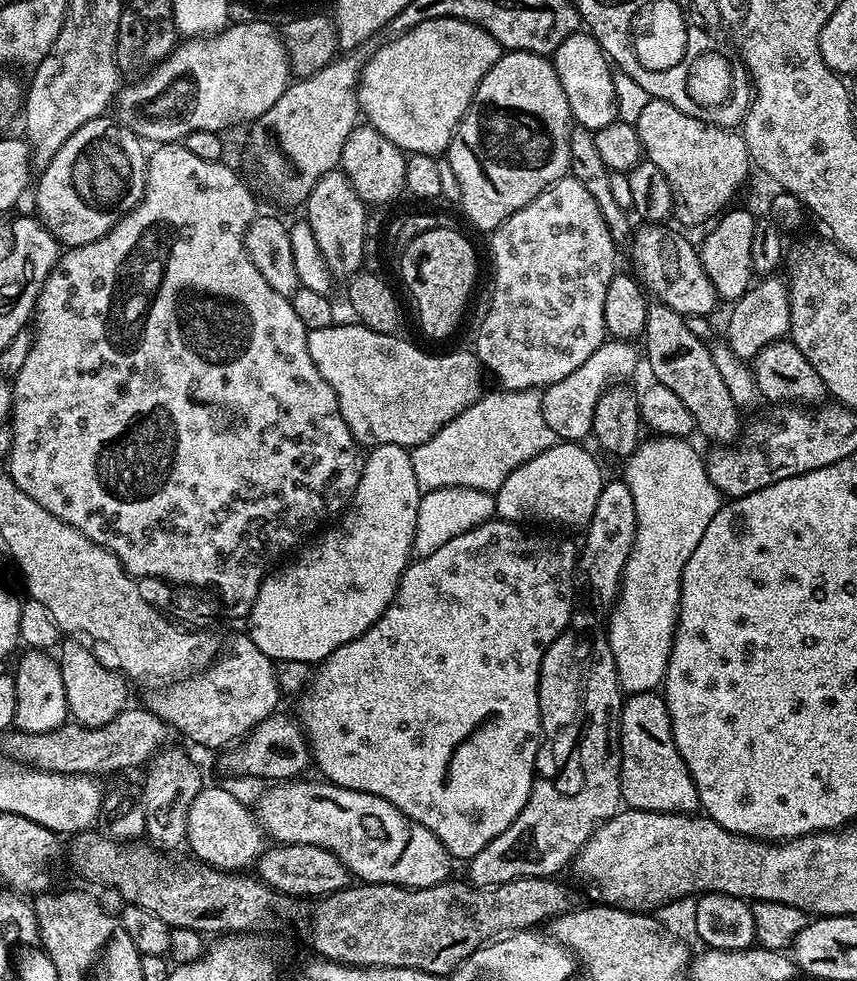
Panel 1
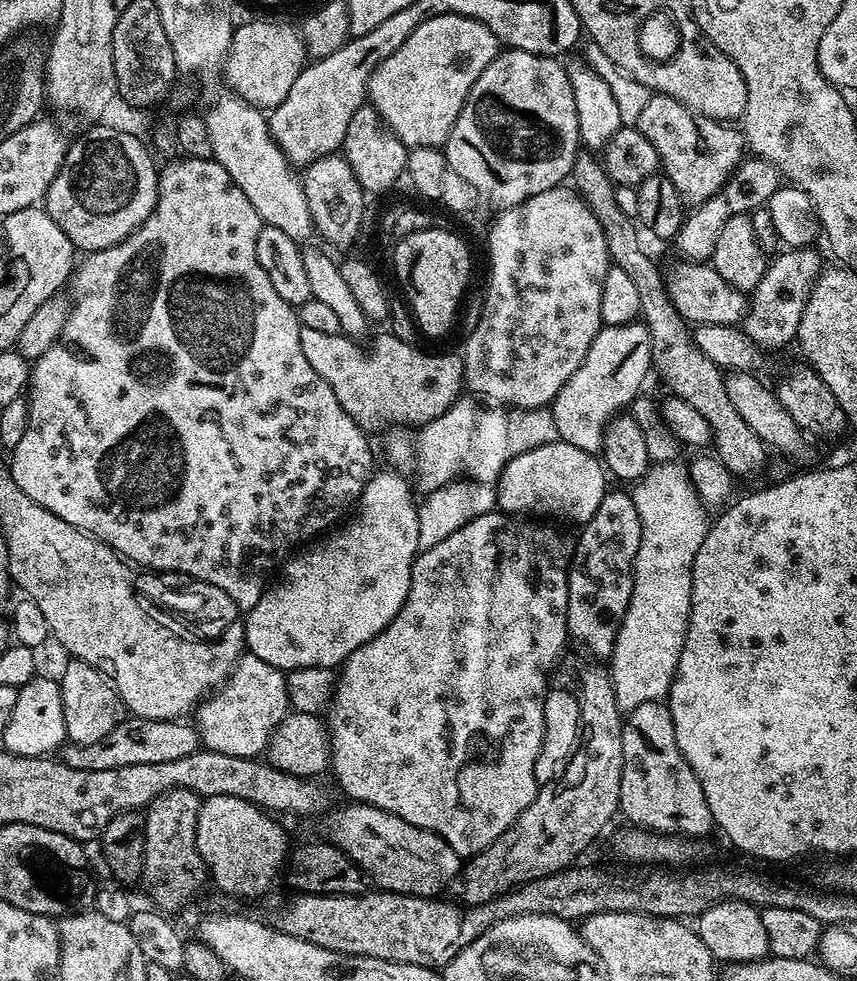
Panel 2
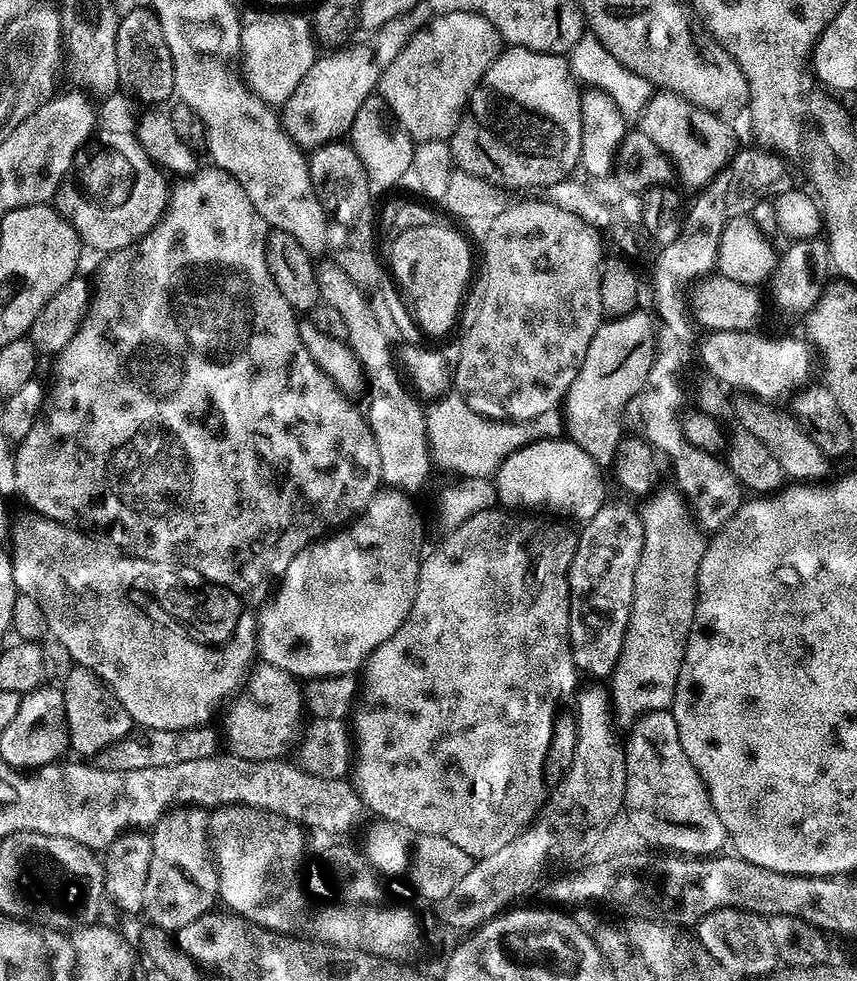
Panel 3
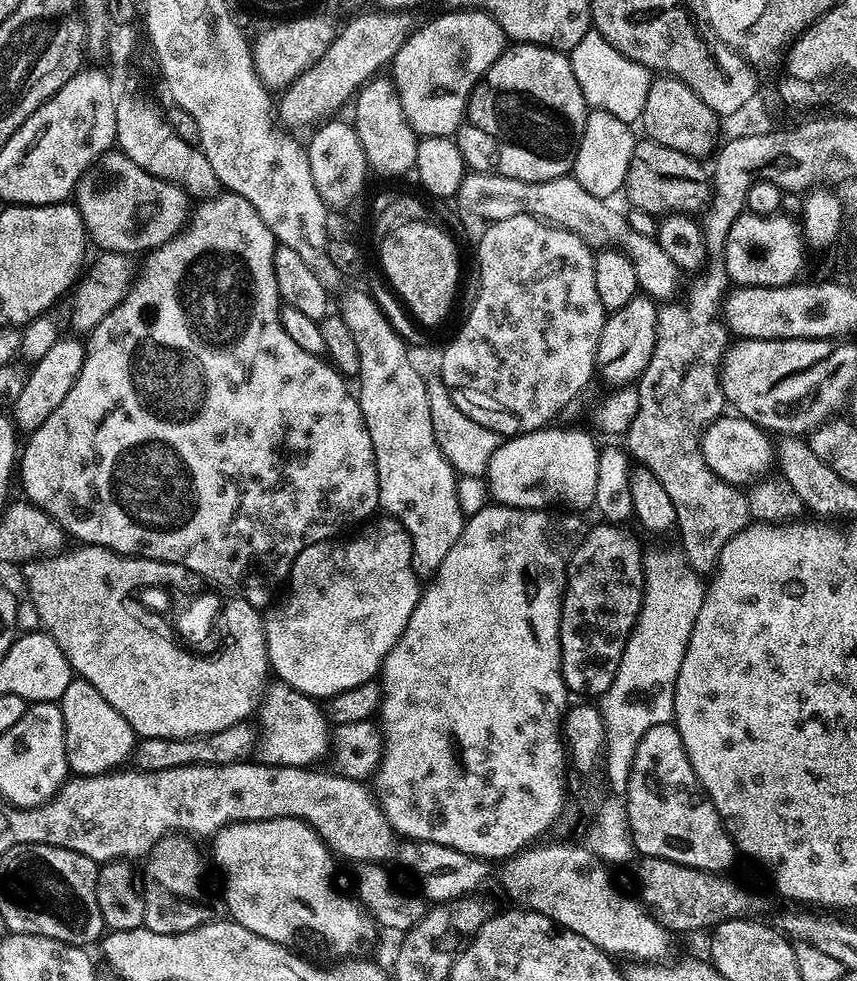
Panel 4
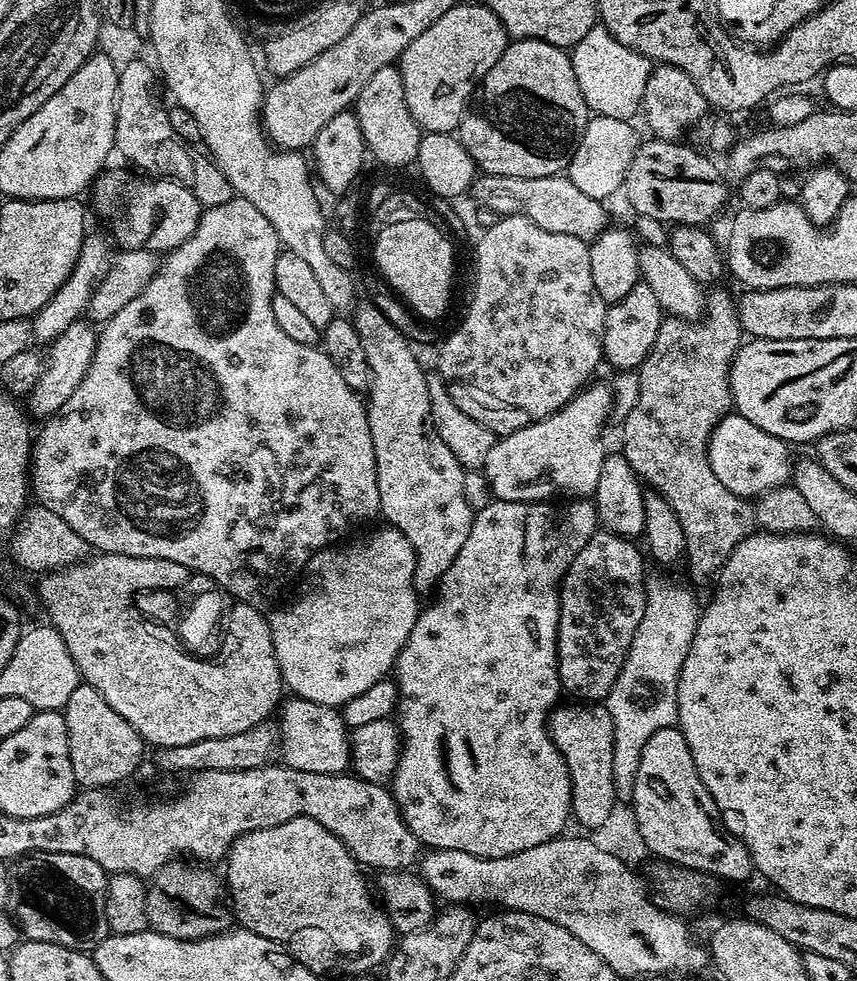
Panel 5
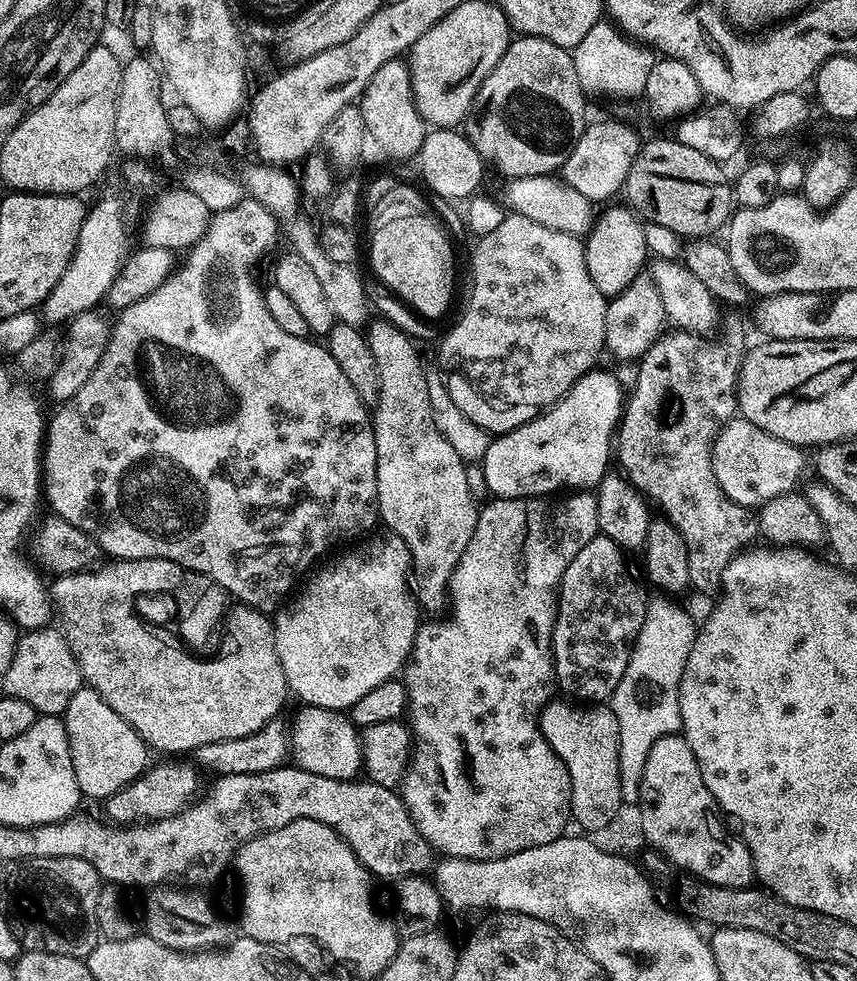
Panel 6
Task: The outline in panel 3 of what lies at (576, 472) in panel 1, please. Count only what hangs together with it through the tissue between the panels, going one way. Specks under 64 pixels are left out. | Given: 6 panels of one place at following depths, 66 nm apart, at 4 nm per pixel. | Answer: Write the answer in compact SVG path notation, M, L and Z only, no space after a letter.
M561 438L558 440L536 440L533 444L524 444L514 450L496 469L494 485L496 499L508 510L544 510L540 508L557 508L568 516L573 516L579 522L586 522L598 514L598 510L606 502L604 496L604 480L602 469L596 465L594 458L579 448L573 440Z

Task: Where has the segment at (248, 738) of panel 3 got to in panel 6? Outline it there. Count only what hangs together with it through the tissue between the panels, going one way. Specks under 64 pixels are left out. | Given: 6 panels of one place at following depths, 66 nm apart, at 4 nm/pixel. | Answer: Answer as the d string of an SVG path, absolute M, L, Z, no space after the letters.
M304 706L291 723L291 759L295 767L310 774L322 774L322 778L335 780L355 780L364 767L364 749L360 742L360 732L343 711L334 708L313 708Z

